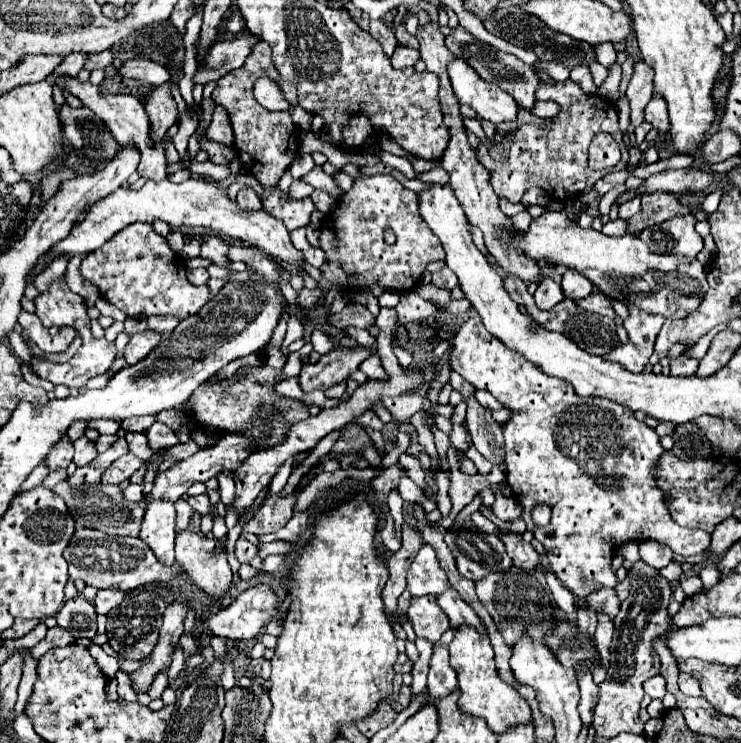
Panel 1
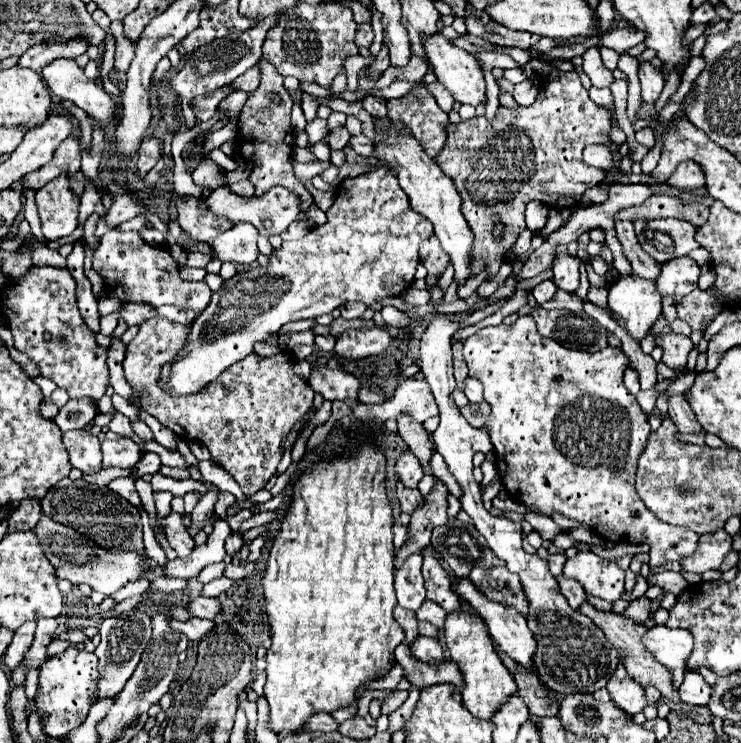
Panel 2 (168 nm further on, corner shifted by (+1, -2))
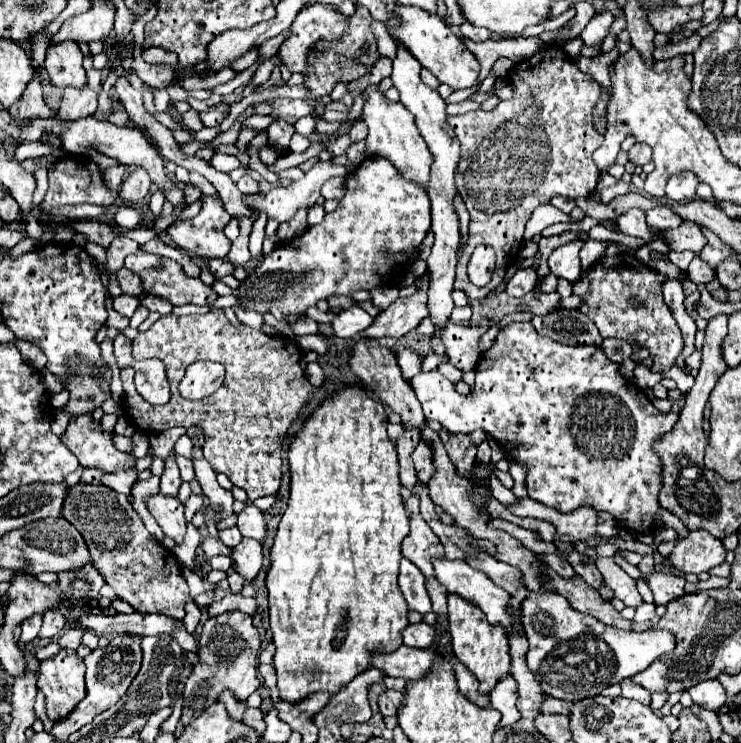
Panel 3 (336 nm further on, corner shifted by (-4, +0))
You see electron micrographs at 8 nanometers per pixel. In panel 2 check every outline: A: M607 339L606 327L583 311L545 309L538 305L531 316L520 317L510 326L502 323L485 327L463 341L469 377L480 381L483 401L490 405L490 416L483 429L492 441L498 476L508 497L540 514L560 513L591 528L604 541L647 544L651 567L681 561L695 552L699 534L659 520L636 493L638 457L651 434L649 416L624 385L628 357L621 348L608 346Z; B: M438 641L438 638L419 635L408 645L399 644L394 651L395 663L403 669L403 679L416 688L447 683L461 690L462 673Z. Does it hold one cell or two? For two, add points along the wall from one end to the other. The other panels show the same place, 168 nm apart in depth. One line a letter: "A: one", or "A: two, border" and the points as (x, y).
A: two, border (531, 315), (536, 329), (542, 335), (550, 337), (568, 348), (593, 352), (607, 346)
B: two, border (407, 645), (409, 651), (423, 662), (440, 663), (447, 658)

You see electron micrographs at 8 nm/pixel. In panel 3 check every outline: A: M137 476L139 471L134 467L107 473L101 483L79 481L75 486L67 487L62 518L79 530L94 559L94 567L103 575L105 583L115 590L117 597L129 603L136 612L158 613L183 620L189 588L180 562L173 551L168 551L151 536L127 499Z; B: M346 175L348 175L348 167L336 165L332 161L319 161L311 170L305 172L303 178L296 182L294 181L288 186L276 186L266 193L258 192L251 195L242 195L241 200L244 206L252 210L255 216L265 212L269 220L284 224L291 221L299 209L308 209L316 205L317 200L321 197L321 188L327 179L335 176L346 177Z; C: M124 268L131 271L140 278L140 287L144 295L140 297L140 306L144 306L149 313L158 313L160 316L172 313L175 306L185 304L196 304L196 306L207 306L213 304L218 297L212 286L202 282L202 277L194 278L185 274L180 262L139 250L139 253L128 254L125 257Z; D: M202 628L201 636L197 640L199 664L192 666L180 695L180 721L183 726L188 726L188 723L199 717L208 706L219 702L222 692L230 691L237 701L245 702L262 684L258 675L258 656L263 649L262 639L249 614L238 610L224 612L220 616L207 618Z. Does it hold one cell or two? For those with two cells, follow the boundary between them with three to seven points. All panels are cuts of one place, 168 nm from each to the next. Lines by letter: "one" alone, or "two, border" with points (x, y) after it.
A: two, border (101, 483), (114, 488), (126, 495)
B: one
C: two, border (144, 293), (158, 295), (174, 306)
D: one

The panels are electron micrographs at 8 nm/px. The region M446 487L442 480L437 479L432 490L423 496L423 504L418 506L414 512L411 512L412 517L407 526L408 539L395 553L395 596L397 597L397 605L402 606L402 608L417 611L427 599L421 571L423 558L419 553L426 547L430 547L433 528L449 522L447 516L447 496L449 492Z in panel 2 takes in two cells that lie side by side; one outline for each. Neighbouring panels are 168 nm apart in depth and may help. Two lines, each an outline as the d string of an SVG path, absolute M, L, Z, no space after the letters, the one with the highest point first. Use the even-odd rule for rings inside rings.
M437 479L432 490L423 496L423 504L411 512L412 517L407 526L408 539L395 553L395 569L399 569L409 556L430 547L433 528L449 522L447 516L449 492L446 487L442 480Z
M415 553L404 560L395 569L395 596L397 605L408 610L417 611L427 599L422 577L422 555Z

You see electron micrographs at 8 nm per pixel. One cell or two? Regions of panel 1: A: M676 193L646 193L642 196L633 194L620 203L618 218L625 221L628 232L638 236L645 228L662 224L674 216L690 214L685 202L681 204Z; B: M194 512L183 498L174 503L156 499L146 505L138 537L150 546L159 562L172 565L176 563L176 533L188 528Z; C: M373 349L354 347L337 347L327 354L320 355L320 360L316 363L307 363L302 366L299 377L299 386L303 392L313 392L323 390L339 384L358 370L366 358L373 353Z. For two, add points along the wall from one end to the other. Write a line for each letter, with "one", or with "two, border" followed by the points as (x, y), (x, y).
A: two, border (641, 196), (640, 209), (625, 221)
B: two, border (174, 503), (175, 518), (176, 532)
C: one

